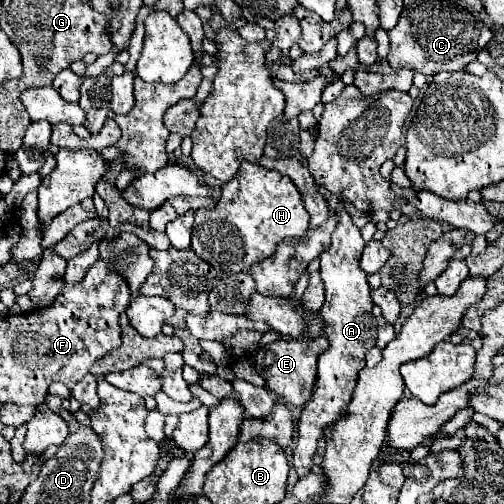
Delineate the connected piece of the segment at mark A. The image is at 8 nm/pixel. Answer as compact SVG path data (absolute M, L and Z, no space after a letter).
M342 206L336 210L338 214L338 226L332 232L332 244L326 252L320 254L320 278L326 286L326 302L320 310L320 318L324 320L326 326L326 338L330 340L330 348L326 352L322 352L318 356L318 378L316 378L316 388L314 388L314 396L312 400L302 408L300 420L298 420L298 442L296 442L296 450L294 450L294 468L298 472L298 478L306 476L312 468L312 456L316 452L316 442L322 438L324 434L324 426L332 424L334 420L338 420L348 406L348 400L352 398L352 390L356 386L356 378L358 372L366 366L364 356L366 352L376 344L376 318L372 316L372 298L370 298L370 288L366 282L366 272L358 266L362 248L364 248L364 240L360 236L360 230L352 224L350 216L342 210Z

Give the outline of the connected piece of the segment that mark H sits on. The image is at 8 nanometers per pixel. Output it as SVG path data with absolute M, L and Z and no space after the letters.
M244 160L238 174L222 186L216 208L196 210L192 250L214 268L226 272L248 272L254 262L272 256L278 242L284 238L302 238L308 224L310 216L304 210L302 196L292 180L276 170Z

